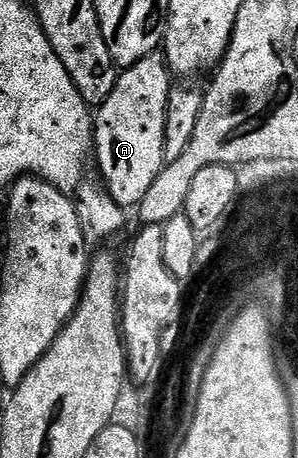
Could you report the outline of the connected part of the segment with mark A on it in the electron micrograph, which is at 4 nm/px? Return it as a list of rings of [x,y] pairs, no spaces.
[[[164,54],[145,55],[138,63],[124,68],[118,74],[115,89],[96,108],[95,122],[91,127],[91,143],[95,148],[95,155],[97,151],[97,167],[105,178],[104,190],[120,207],[132,209],[140,205],[143,197],[147,197],[147,189],[151,189],[155,177],[159,177],[161,168],[166,164],[163,153],[163,125],[170,86],[171,72]]]

